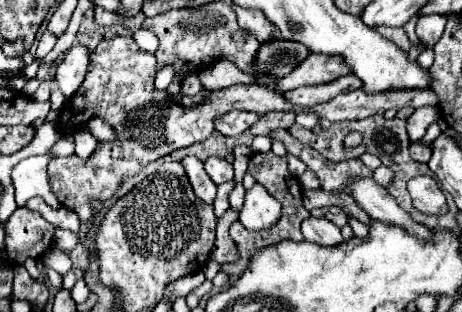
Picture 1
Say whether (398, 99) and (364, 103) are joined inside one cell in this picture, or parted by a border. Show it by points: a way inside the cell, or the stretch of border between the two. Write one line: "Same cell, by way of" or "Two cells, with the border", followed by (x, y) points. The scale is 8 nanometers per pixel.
Same cell, by way of (381, 105)

